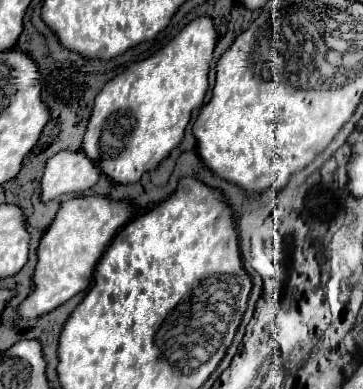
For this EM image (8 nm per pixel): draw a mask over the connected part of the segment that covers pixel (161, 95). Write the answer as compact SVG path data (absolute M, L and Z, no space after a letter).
M209 16L195 18L165 48L143 62L135 62L103 86L95 98L95 108L83 138L83 152L101 168L105 176L119 184L137 182L145 172L153 170L161 160L169 156L173 148L181 144L183 132L191 120L191 112L201 108L207 94L207 72L217 38L219 34L215 30L215 22Z

